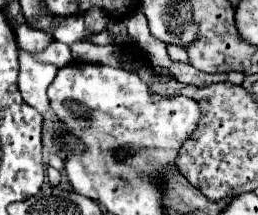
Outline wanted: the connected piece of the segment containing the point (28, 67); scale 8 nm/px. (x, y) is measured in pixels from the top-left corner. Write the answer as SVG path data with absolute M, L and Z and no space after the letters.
M19 50L19 64L21 64L17 80L19 92L29 106L43 114L45 110L49 110L47 86L53 82L57 68L35 62L35 58L25 50Z

